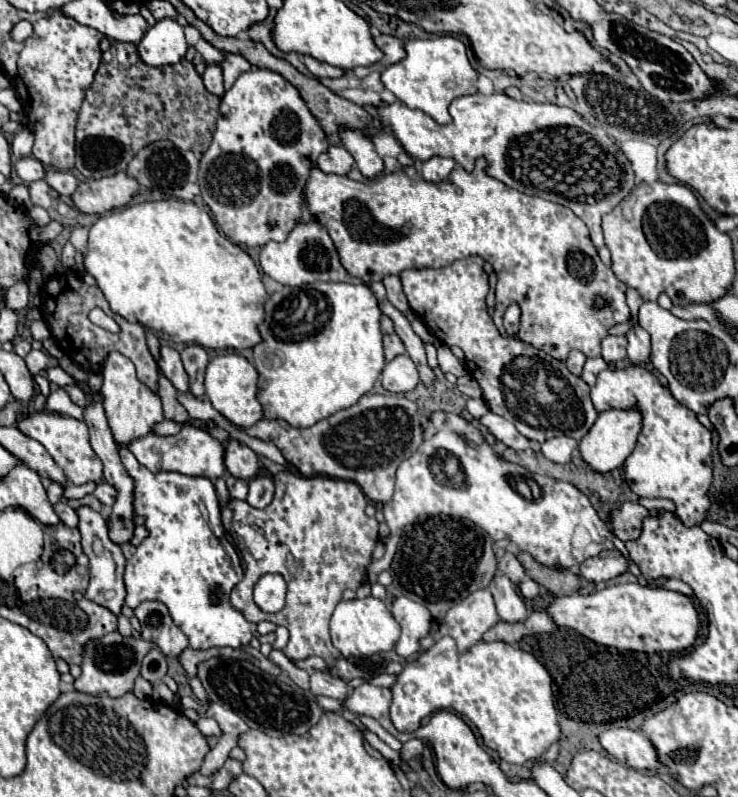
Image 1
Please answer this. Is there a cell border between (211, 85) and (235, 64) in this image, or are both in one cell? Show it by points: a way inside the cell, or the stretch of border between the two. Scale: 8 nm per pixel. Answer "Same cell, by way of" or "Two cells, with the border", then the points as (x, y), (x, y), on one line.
Two cells, with the border (218, 64), (218, 68), (222, 69), (224, 88), (226, 90)

